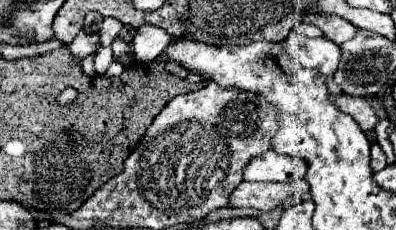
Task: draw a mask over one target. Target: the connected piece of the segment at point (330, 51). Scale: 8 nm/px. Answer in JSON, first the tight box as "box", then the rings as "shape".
{"box":[287,33,341,75],"shape":[[[295,33],[287,37],[287,51],[303,67],[317,67],[323,75],[333,75],[341,57],[341,49],[333,41],[325,37],[307,39]]]}

